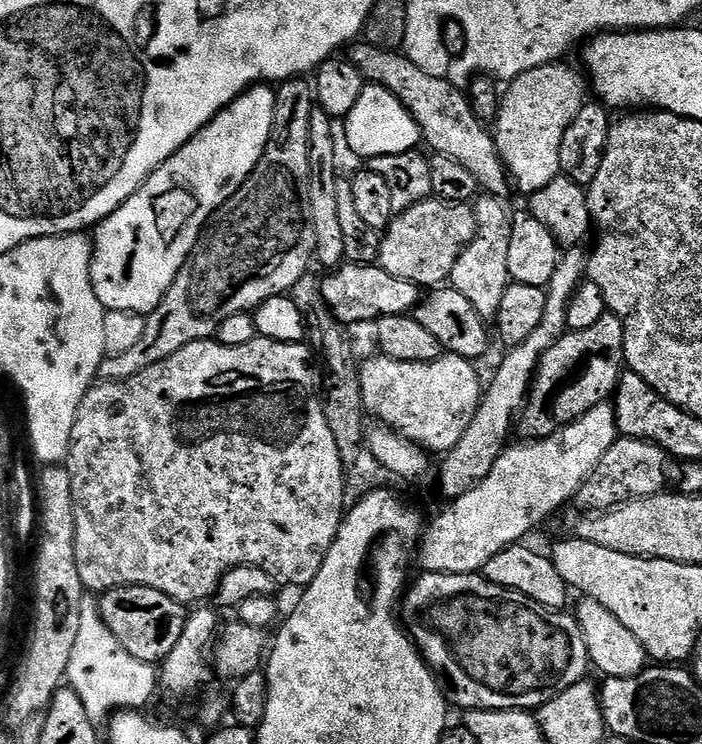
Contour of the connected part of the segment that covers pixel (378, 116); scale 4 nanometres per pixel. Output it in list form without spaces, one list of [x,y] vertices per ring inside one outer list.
[[[368,84],[362,90],[362,98],[358,98],[358,102],[354,106],[354,110],[350,110],[350,114],[343,121],[344,132],[342,128],[342,136],[348,139],[348,148],[352,152],[357,152],[363,158],[371,158],[374,156],[385,156],[386,154],[402,154],[403,152],[413,151],[421,143],[420,128],[414,122],[414,118],[406,110],[406,106],[402,106],[402,102],[394,94],[390,94],[390,90],[386,90],[377,84]]]

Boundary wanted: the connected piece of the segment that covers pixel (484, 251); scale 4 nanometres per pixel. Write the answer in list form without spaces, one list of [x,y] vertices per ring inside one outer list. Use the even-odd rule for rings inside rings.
[[[481,195],[475,201],[476,236],[466,246],[462,258],[458,258],[458,266],[454,266],[450,277],[451,287],[458,290],[478,310],[478,314],[486,322],[495,321],[498,310],[502,306],[502,294],[506,294],[510,283],[508,263],[510,262],[510,230],[512,216],[504,209],[503,199],[492,195]]]

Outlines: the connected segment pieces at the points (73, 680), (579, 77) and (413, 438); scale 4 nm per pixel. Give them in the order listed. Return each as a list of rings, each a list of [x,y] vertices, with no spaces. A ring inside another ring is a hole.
[[[85,598],[78,617],[78,638],[70,654],[66,684],[75,690],[78,698],[82,698],[82,707],[90,722],[104,726],[117,712],[144,710],[156,688],[158,692],[158,668],[155,664],[143,664],[134,658],[134,654],[129,654],[126,646],[122,646],[122,642],[110,634],[106,622],[102,622],[99,603],[95,599]]]
[[[565,62],[543,64],[534,70],[526,70],[503,89],[494,117],[494,137],[498,154],[511,183],[521,188],[524,194],[542,190],[546,182],[561,175],[560,151],[562,134],[578,118],[584,109],[590,84],[579,67],[571,68]],[[580,71],[580,72],[579,72]]]
[[[375,354],[368,361],[359,365],[360,386],[364,411],[369,417],[377,416],[376,420],[385,428],[390,428],[410,443],[427,450],[429,453],[443,454],[448,452],[466,434],[466,426],[474,422],[474,414],[480,409],[482,399],[482,380],[476,373],[477,365],[473,361],[441,354],[434,362],[398,362],[383,354]]]

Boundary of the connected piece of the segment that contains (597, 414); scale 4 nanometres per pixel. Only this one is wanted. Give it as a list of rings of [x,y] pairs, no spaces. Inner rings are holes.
[[[605,402],[546,438],[505,448],[482,483],[451,501],[449,508],[425,527],[418,548],[419,567],[438,574],[479,573],[494,554],[519,545],[520,539],[551,512],[558,511],[567,500],[575,501],[577,490],[594,474],[602,454],[616,439],[616,409]]]

